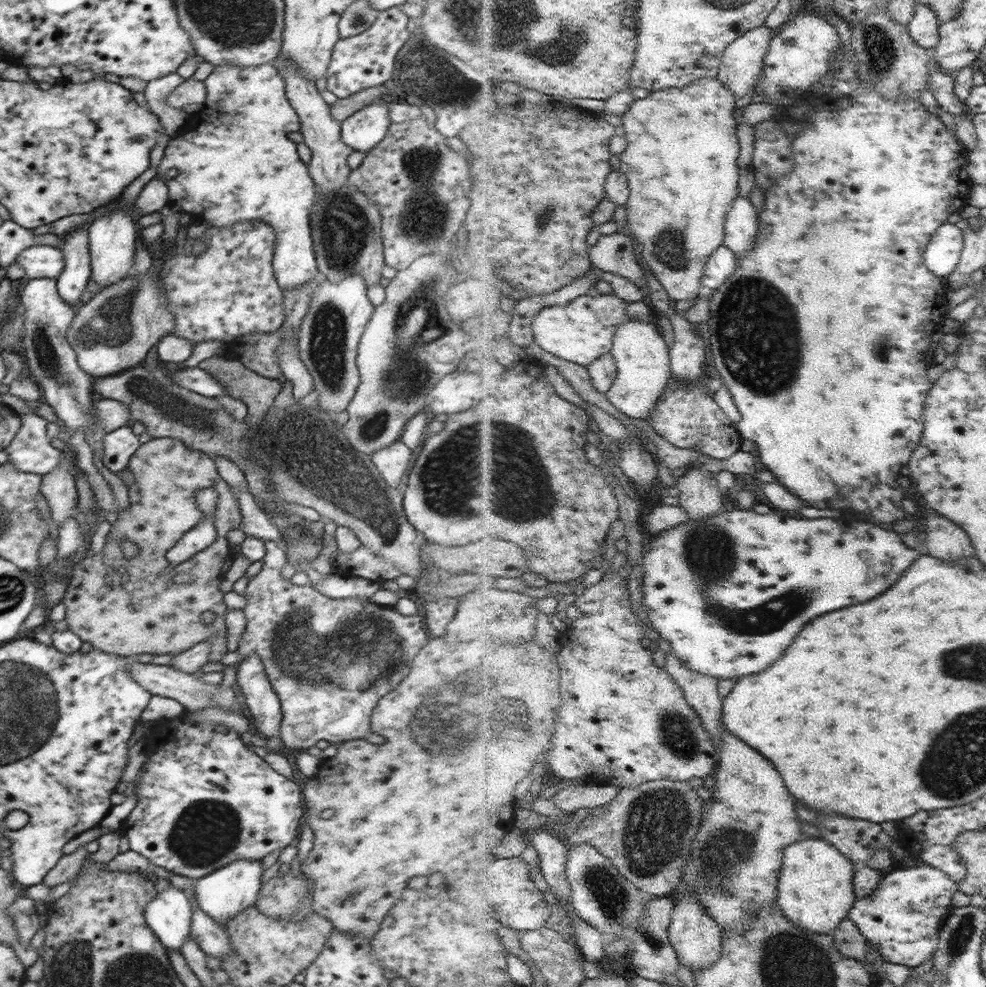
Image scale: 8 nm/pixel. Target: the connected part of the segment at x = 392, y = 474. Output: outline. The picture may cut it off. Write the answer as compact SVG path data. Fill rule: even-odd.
M396 441L374 453L371 459L380 475L391 487L397 488L406 475L412 458L412 449L402 441Z

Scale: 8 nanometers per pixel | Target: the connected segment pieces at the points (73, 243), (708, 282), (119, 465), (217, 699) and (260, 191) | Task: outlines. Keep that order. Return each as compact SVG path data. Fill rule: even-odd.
M87 227L68 232L60 249L65 257L65 266L57 278L57 292L60 299L72 308L82 303L86 284L91 278Z
M726 245L719 249L711 257L707 265L707 274L704 276L704 284L709 289L717 292L739 268L738 256Z
M127 425L106 433L102 444L104 466L122 475L127 471L130 457L141 445L138 441L138 428L134 425Z
M134 662L130 664L130 673L136 683L150 691L152 695L160 695L180 701L187 712L200 711L211 707L219 707L226 713L234 713L240 709L238 698L234 695L232 687L219 684L208 684L200 679L200 674L188 674L170 665L156 665L150 663Z
M273 62L244 68L220 65L213 68L204 84L207 95L203 107L197 113L200 120L197 128L187 132L179 131L170 138L163 159L157 166L157 176L166 180L170 203L186 210L186 213L206 212L206 222L214 228L226 228L248 220L262 220L270 224L276 232L276 281L284 292L299 290L310 279L320 276L310 222L319 187L312 180L308 166L298 157L296 143L286 135L288 132L300 131L300 117L288 101L284 77ZM172 168L177 168L178 175L166 179L164 174Z

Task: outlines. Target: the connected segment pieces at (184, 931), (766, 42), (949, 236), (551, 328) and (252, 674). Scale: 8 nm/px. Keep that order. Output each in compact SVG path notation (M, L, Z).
M172 884L144 906L144 917L167 950L180 952L182 944L191 938L192 905L184 891Z
M767 24L763 27L750 29L744 36L740 37L735 44L727 50L727 54L723 60L721 71L718 77L728 86L732 88L732 92L740 98L751 95L755 90L761 76L764 74L766 57L770 52L772 40L774 38L774 28Z
M944 224L931 237L925 253L925 264L936 276L948 276L962 258L962 232L956 224Z
M618 294L582 296L568 306L544 308L532 324L537 343L546 351L589 368L602 355L613 352L620 324L628 322L629 303Z
M251 652L236 668L236 683L246 698L256 733L265 739L280 737L281 702L268 680L262 659Z

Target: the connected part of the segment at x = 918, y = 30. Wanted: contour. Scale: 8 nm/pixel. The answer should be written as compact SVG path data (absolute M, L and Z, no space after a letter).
M918 4L916 16L908 26L918 44L926 50L934 50L939 43L940 22L936 12L930 6Z

